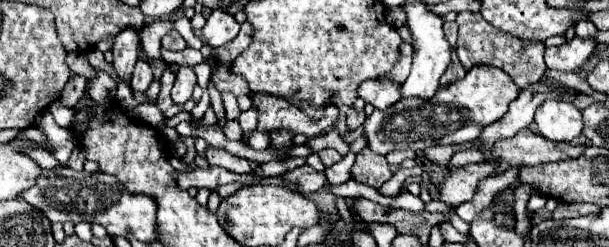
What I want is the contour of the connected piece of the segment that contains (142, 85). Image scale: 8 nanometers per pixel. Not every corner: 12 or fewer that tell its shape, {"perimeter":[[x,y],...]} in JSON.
{"perimeter":[[138,61],[132,91],[144,93],[152,83],[152,67]]}

